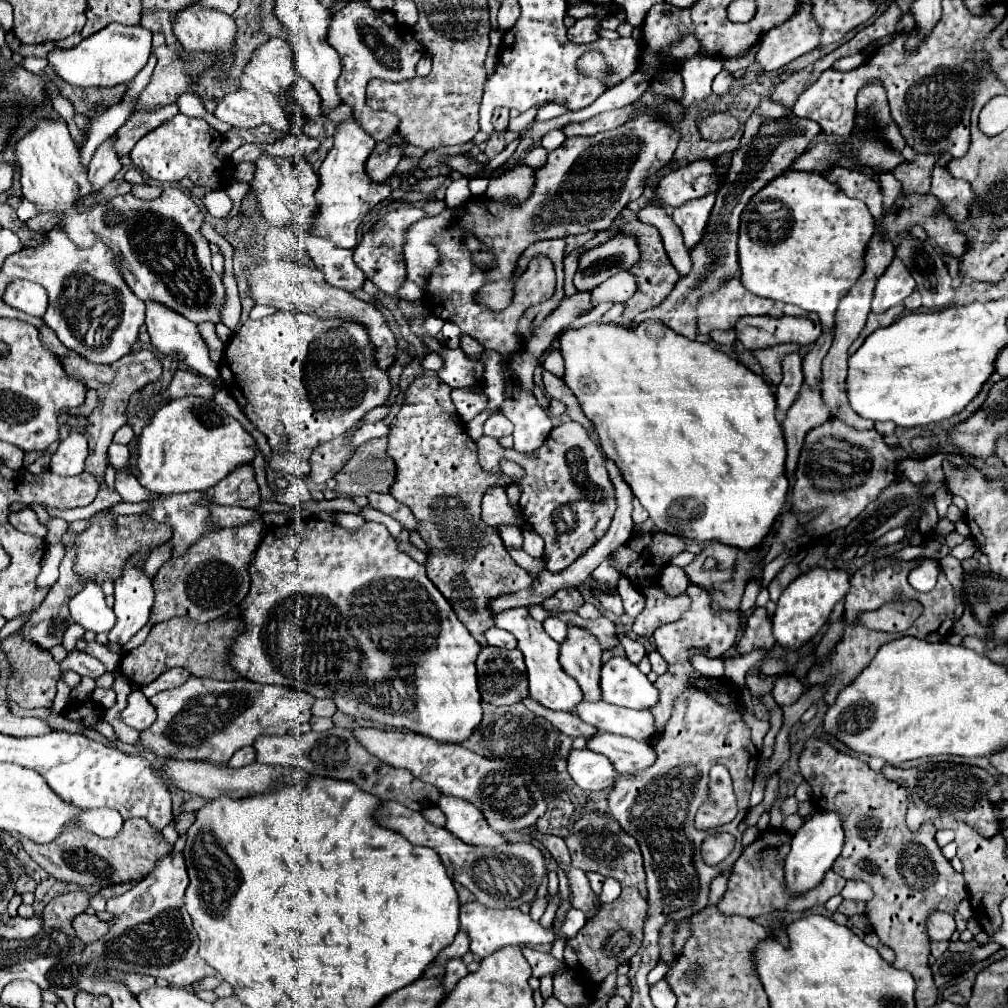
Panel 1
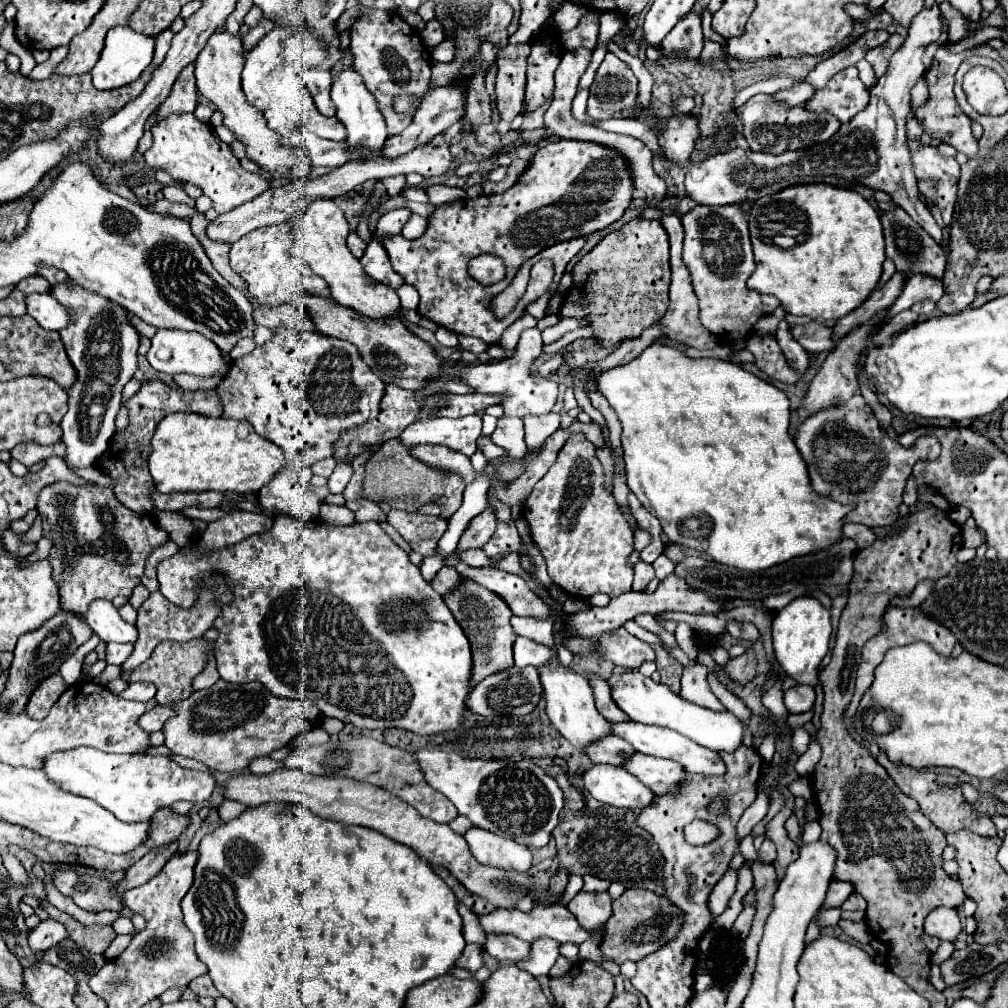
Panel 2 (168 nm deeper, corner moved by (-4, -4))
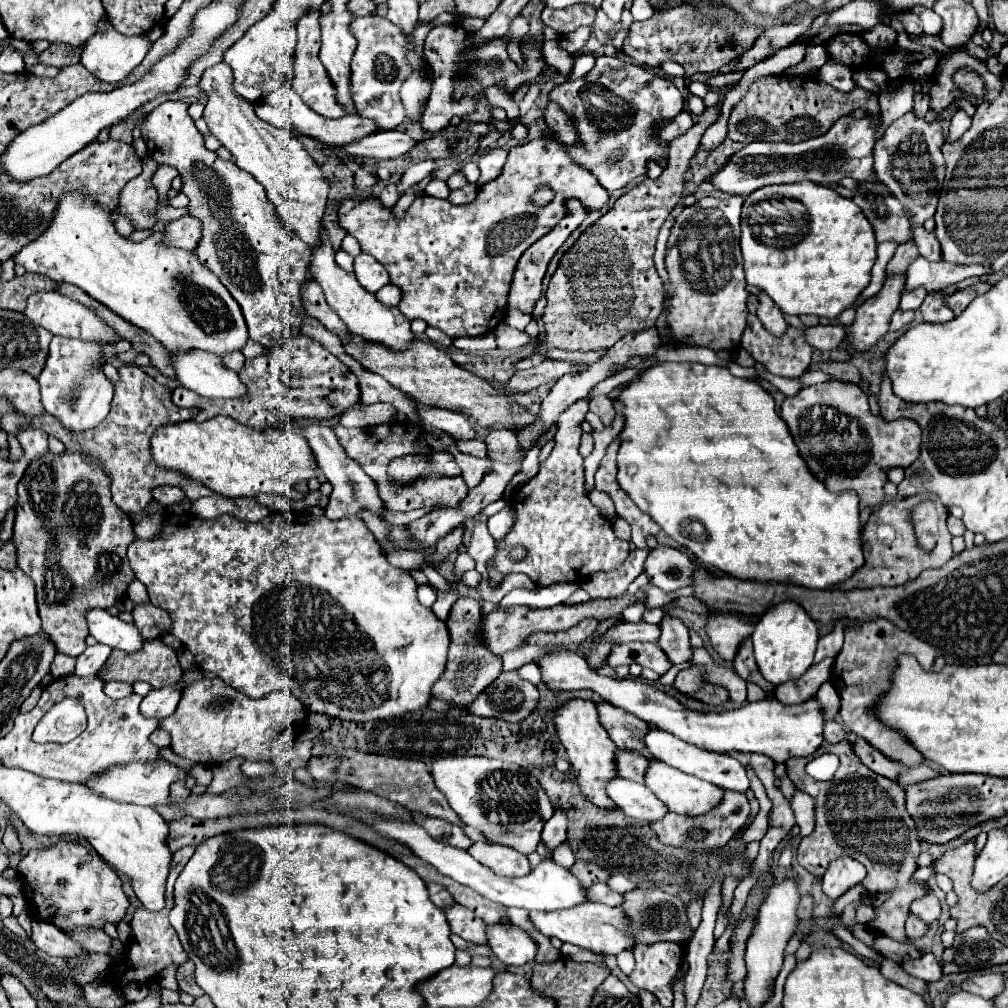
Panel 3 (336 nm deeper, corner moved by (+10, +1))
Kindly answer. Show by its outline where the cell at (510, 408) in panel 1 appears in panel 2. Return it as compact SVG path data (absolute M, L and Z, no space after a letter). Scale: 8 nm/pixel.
M525 329L515 347L515 353L503 359L497 365L469 365L453 377L457 383L465 383L473 389L473 393L483 395L499 395L505 417L527 417L527 415L545 415L551 411L557 399L557 383L551 379L543 379L539 375L531 375L533 361L543 353L543 341L539 329Z

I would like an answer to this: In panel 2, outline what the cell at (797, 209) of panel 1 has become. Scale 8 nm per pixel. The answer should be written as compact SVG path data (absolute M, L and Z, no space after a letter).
M811 183L791 185L779 193L761 197L749 211L749 233L755 253L755 271L747 279L747 287L777 297L791 315L837 321L857 309L879 283L885 261L883 227L879 225L879 213L853 189Z

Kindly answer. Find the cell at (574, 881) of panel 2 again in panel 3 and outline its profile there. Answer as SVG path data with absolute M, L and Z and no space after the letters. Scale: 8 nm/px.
M563 842L563 844L559 844L557 850L553 852L553 860L555 860L557 864L565 866L565 868L571 868L573 862L575 862L575 854L573 854L571 846L569 846L567 842Z

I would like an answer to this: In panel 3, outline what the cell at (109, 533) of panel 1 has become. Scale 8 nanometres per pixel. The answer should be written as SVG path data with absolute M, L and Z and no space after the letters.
M65 450L63 454L43 454L39 458L33 458L31 464L27 466L19 486L17 486L17 516L15 516L15 528L13 528L13 544L17 546L17 568L21 568L33 582L35 582L35 590L37 590L37 608L39 608L39 616L43 620L43 632L49 636L49 640L53 642L55 650L61 652L61 654L67 654L67 656L79 656L83 650L85 650L85 638L87 638L87 620L85 620L85 614L93 608L111 608L115 606L117 600L121 600L127 592L127 586L135 580L135 574L129 566L129 560L127 560L127 546L135 540L133 536L133 526L131 526L131 520L127 516L123 516L123 512L113 504L111 500L111 490L109 490L109 476L107 472L103 470L103 466L99 464L97 458L89 458L81 452L69 452Z

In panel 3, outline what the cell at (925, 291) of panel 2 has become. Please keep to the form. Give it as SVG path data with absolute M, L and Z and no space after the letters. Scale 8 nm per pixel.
M919 256L909 268L907 268L907 288L917 288L925 286L927 292L939 292L949 284L959 284L965 278L977 276L981 278L983 274L991 274L991 266L981 266L981 264L971 264L971 266L961 266L961 264L951 264L951 262L929 262L923 256Z

